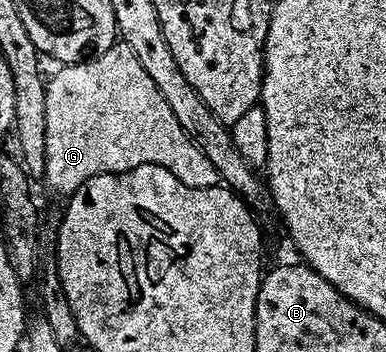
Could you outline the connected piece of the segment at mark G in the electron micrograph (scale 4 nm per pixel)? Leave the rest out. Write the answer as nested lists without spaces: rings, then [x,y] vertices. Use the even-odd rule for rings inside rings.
[[[113,42],[105,54],[95,55],[94,60],[64,64],[53,78],[46,82],[46,168],[43,181],[63,196],[71,196],[86,180],[103,174],[121,174],[142,164],[158,164],[182,180],[190,188],[210,188],[221,185],[220,173],[206,160],[206,156],[182,132],[170,104],[162,100],[162,92],[150,80],[146,68],[130,52],[125,42]]]

